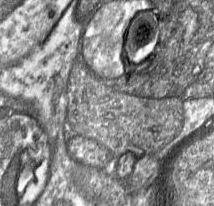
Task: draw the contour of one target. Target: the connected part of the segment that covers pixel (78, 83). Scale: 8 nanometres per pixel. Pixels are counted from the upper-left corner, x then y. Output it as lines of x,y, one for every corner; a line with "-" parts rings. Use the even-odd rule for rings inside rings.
76,60
71,68
67,87
68,132
94,139
107,148
115,158
126,152
131,152
140,158
156,153
179,133
183,122
182,104
181,97
154,99
115,91
100,82
82,63

